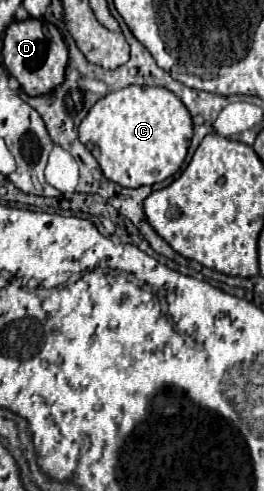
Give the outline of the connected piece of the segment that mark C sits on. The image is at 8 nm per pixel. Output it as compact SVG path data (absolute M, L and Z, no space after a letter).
M128 85L102 97L80 123L80 141L98 161L106 179L138 189L172 177L186 159L193 121L184 103L164 87Z

